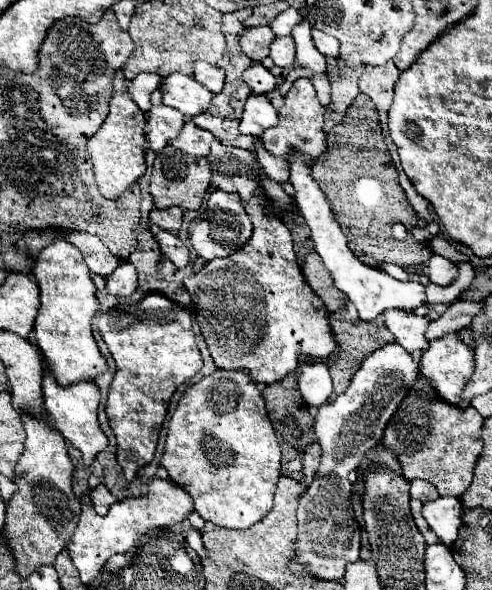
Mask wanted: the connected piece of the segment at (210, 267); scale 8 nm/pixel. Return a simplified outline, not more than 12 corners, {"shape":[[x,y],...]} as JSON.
{"shape":[[289,228],[183,284],[217,368],[273,384],[337,348]]}

